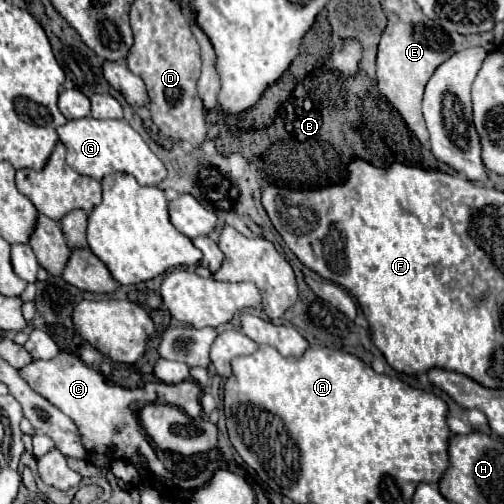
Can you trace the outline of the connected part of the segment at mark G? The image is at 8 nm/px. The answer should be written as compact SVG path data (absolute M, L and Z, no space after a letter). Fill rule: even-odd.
M93 117L71 119L63 127L59 127L57 133L67 149L65 157L67 165L81 175L101 181L105 175L121 171L133 175L139 185L159 185L167 175L165 165L147 147L141 135L123 119L107 119L107 121L99 121Z

